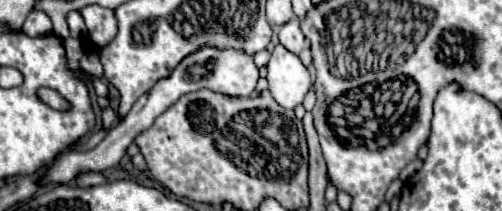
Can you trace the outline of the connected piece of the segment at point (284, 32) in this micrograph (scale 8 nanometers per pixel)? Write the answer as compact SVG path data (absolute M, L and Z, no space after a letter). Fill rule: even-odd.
M293 18L291 22L287 22L279 28L279 42L285 50L289 50L293 54L301 54L301 50L305 48L305 36L299 30L299 20L297 18Z

